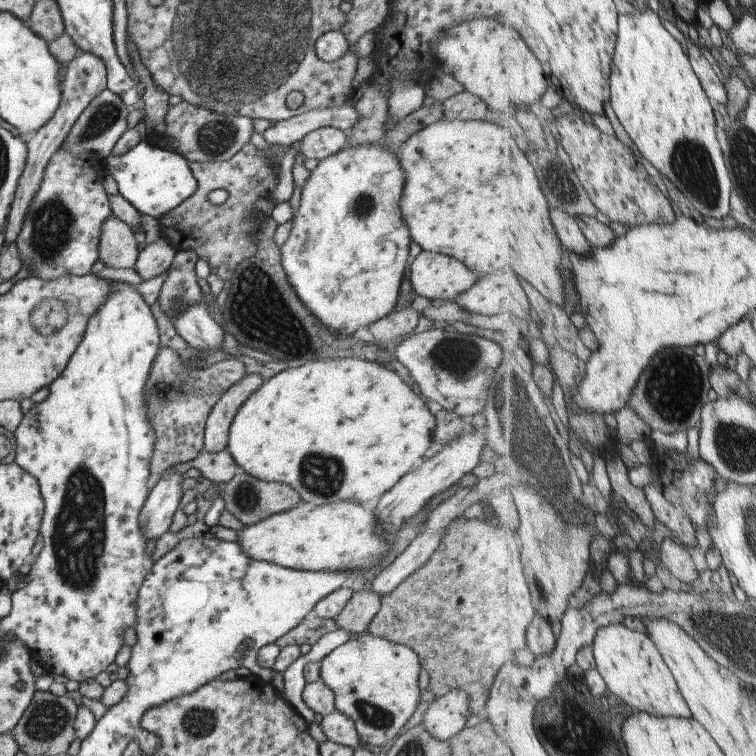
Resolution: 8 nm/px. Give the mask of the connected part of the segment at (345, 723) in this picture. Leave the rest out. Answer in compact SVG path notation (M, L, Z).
M335 710L326 715L320 724L328 740L353 749L360 747L356 723L340 711Z

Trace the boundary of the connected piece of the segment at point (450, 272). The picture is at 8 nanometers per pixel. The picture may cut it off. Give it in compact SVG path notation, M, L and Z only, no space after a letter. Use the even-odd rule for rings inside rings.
M421 251L410 262L410 276L417 296L431 301L453 301L478 280L462 262L428 251Z

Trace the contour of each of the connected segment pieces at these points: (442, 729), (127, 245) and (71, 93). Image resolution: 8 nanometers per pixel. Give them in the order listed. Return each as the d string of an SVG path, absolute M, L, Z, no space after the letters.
M464 688L451 689L429 704L422 726L435 739L448 741L466 728L466 721L471 715L469 696Z
M112 214L104 219L100 230L100 262L112 268L133 268L139 251L130 225Z
M80 50L75 58L67 64L65 79L61 84L62 102L58 110L56 110L55 115L42 128L39 128L37 135L34 135L27 142L27 163L11 204L5 230L5 239L3 240L4 247L9 243L14 245L17 241L24 218L26 218L26 213L28 212L28 208L30 208L30 203L38 188L40 188L46 165L49 163L52 155L61 146L61 142L65 139L70 128L73 127L79 114L82 114L82 111L92 102L92 99L106 88L107 70L105 64L96 55Z

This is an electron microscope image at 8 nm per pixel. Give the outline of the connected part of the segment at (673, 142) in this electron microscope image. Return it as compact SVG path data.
M656 12L621 15L619 48L613 65L611 91L613 97L610 105L614 108L615 116L622 122L643 156L661 174L672 180L704 216L718 218L719 221L732 215L732 190L735 187L718 138L718 108L707 93L699 73L694 70L684 46L662 24Z

